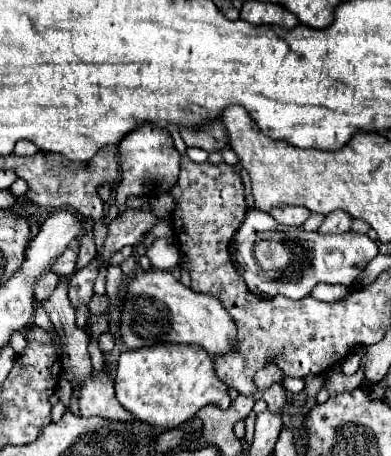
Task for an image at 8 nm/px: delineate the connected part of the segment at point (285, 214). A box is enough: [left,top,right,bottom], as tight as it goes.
[269,206,311,226]

